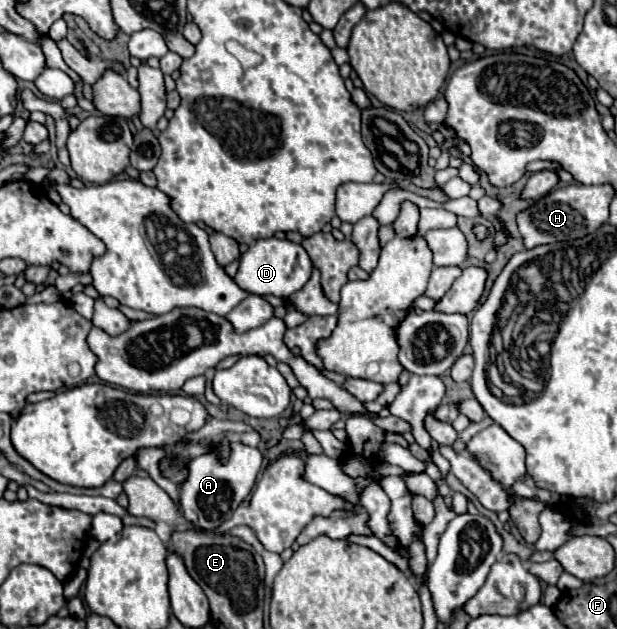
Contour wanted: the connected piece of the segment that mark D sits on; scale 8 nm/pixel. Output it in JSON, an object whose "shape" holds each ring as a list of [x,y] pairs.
{"shape":[[[265,238],[265,240],[257,240],[241,256],[241,266],[235,274],[235,282],[243,290],[249,290],[251,294],[257,296],[273,294],[285,300],[285,308],[291,308],[289,302],[291,294],[295,294],[307,284],[307,280],[311,278],[311,270],[313,270],[313,262],[301,244],[293,244],[289,240],[279,240],[279,238]]]}

